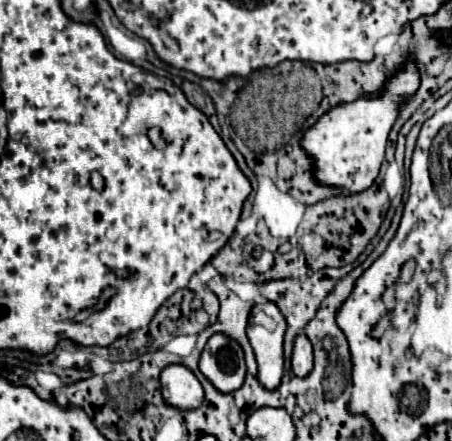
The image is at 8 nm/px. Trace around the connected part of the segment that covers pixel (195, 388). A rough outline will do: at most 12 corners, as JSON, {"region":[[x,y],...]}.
{"region":[[184,365],[160,375],[168,405],[188,411],[204,401],[200,381]]}

